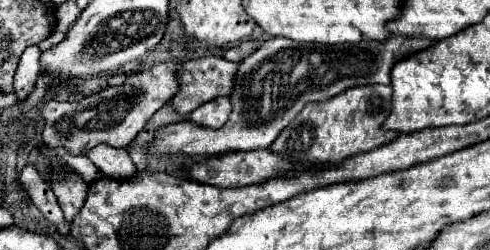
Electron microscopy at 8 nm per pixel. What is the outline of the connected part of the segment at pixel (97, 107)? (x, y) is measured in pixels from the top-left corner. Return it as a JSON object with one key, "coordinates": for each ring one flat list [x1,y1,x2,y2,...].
{"coordinates":[[165,61,145,71,127,73,127,81,123,85,107,87,95,95,83,97,81,101,47,101,39,111,41,119,45,121,43,141,51,147,67,147,71,155,83,155,87,149,99,143,107,143,111,147,129,145,147,125,147,121,179,93,179,71,181,65,177,61]]}

